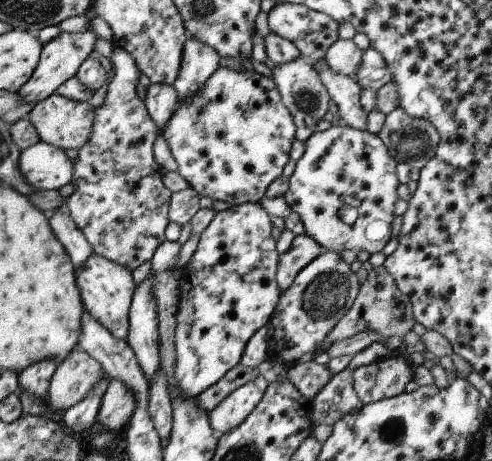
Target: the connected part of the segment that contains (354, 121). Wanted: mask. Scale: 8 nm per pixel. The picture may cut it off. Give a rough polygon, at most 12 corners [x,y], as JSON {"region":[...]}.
{"region":[[317,70],[330,100],[351,128],[367,131],[362,88],[352,73],[331,70]]}

